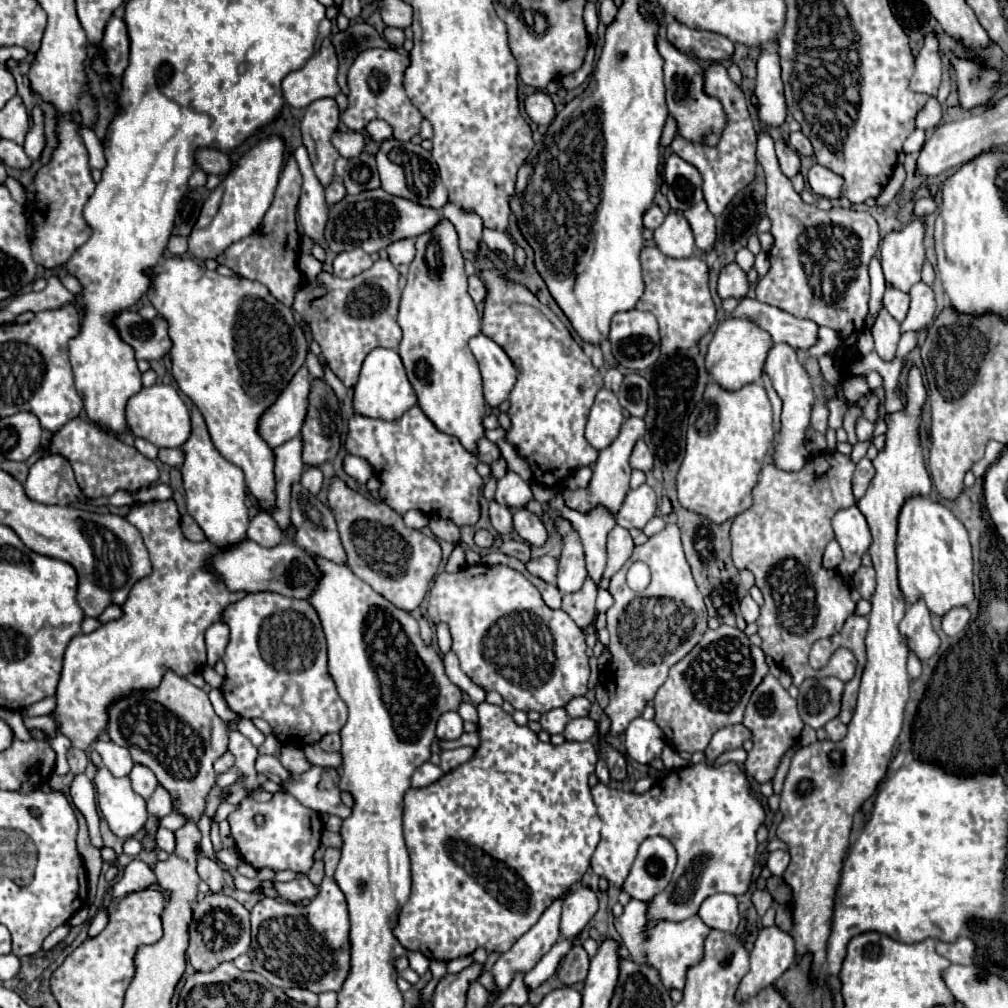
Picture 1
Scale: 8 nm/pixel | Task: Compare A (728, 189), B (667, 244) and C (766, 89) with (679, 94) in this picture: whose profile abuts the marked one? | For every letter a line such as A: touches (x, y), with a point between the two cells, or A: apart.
A: touches (723, 112)
B: apart
C: apart

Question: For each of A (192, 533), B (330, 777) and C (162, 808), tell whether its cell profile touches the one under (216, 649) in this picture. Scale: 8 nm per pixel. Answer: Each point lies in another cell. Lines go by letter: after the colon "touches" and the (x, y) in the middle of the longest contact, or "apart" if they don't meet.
A: apart
B: apart
C: apart

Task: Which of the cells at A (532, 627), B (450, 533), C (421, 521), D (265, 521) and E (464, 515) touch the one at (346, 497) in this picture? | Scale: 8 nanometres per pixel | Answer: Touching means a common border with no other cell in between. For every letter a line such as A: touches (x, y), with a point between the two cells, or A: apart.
A: touches (430, 587)
B: touches (433, 535)
C: touches (410, 526)
D: apart
E: touches (389, 507)

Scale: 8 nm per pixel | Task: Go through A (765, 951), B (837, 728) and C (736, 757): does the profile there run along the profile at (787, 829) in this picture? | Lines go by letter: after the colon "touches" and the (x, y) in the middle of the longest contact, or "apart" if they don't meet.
A: touches (794, 943)
B: touches (841, 739)
C: apart

